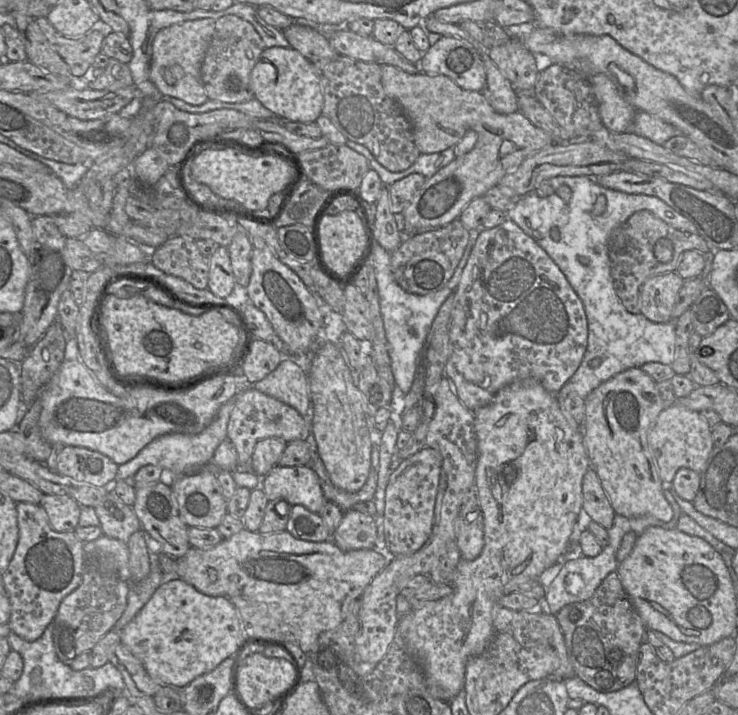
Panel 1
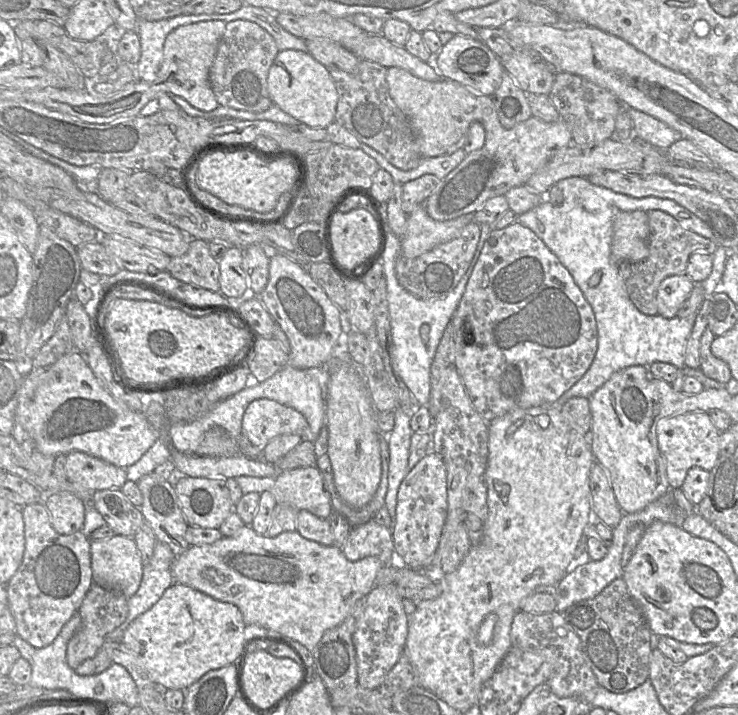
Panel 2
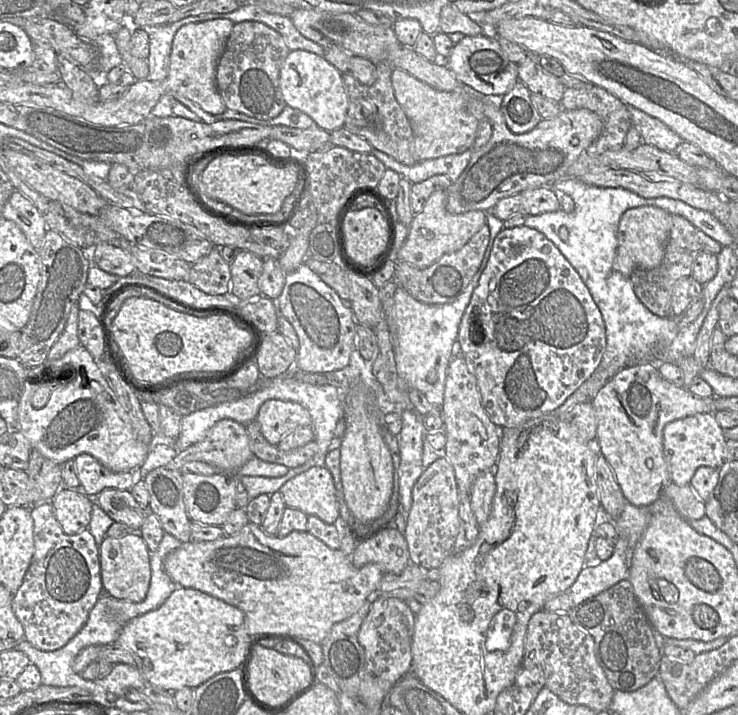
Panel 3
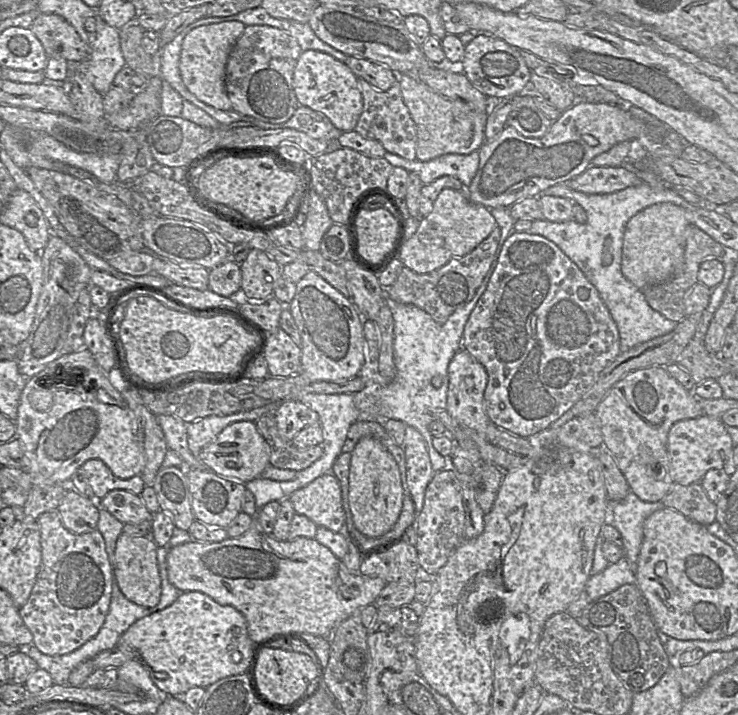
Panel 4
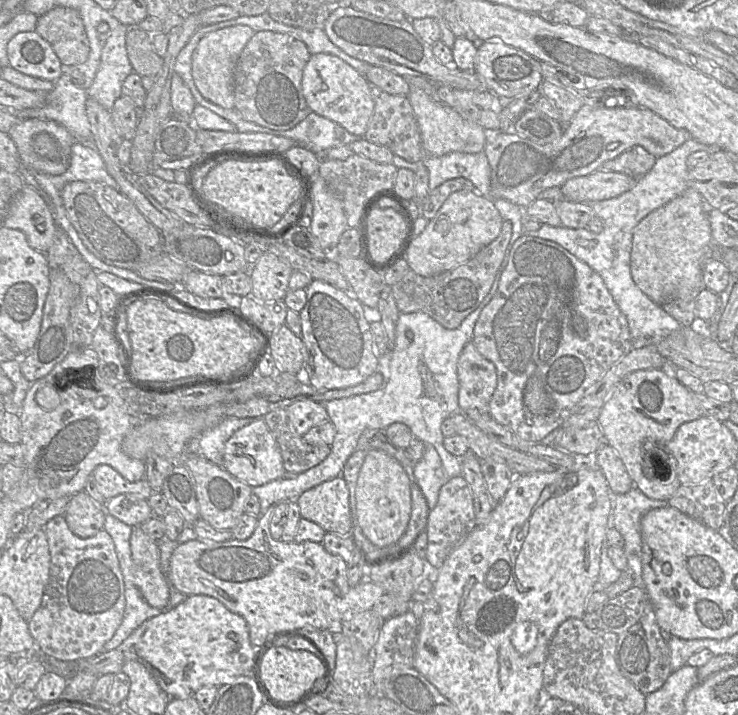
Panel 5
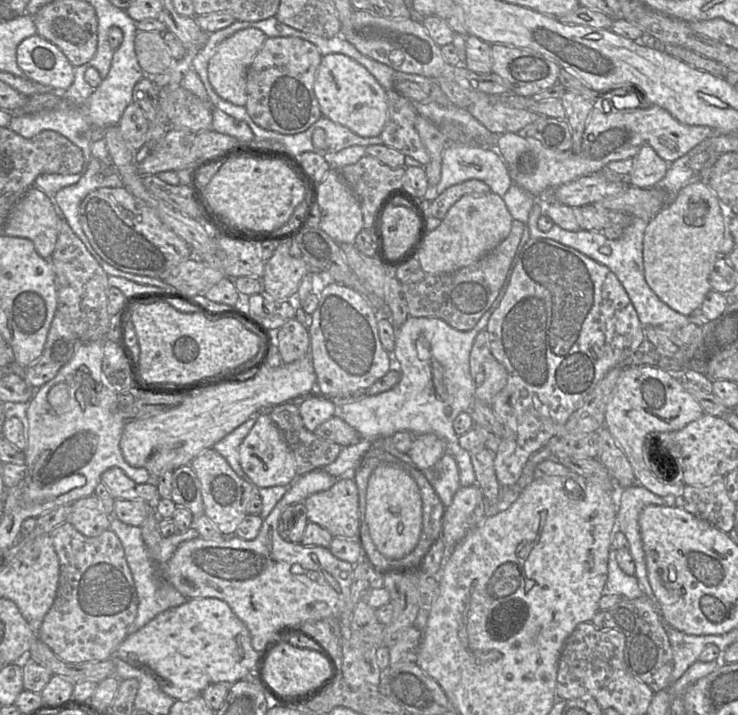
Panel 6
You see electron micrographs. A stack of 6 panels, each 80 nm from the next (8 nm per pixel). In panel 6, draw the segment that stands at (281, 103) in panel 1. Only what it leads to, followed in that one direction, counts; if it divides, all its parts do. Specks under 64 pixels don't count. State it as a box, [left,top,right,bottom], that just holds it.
[314,54,387,137]

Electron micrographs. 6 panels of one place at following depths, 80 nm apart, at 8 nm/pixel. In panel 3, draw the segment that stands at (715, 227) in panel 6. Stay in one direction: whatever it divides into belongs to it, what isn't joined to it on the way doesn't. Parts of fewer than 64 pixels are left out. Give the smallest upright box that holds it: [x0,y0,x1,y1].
[616,206,672,278]

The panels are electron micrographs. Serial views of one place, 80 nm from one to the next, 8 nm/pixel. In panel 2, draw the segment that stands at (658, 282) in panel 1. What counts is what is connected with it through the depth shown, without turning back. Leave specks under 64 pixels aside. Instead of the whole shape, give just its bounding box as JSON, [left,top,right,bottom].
[657,275,695,318]

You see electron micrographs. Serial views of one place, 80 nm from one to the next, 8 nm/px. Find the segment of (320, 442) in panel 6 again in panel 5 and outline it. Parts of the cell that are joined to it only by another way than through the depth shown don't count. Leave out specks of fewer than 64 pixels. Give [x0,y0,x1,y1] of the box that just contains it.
[263,408,331,472]

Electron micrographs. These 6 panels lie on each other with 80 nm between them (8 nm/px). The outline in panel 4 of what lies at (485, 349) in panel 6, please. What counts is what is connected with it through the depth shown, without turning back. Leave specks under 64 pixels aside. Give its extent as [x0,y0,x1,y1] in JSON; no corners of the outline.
[446,349,490,436]

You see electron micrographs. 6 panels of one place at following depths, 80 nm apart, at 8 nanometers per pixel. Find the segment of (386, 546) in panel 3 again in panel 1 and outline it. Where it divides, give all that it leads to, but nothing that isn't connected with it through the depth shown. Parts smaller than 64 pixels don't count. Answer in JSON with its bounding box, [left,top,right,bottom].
[331,509,388,555]

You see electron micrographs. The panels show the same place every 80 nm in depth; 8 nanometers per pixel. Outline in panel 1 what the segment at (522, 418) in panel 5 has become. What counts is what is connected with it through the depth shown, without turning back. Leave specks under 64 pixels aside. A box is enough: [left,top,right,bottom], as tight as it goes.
[445,218,588,411]

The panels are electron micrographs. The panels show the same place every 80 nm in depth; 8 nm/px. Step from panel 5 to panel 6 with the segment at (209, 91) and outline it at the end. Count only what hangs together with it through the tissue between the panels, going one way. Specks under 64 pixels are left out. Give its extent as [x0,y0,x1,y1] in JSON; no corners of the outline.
[207,28,267,106]

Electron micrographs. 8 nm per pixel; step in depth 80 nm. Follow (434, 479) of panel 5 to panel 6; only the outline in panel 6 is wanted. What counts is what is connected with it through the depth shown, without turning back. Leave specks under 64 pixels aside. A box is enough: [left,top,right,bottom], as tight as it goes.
[422,454,461,507]

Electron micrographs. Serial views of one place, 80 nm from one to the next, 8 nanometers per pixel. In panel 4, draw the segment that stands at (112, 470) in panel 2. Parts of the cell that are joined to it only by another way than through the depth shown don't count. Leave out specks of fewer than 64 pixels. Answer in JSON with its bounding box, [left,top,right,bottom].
[81,459,146,499]

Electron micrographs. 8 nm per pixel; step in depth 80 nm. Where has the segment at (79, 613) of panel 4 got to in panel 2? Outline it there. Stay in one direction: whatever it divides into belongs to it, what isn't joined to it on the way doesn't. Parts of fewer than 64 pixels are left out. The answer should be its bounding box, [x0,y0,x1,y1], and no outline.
[6,502,94,648]

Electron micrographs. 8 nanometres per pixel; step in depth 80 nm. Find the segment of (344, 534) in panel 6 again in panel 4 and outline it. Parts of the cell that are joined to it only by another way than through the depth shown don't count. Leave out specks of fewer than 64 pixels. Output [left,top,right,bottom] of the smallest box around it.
[288,472,346,532]

